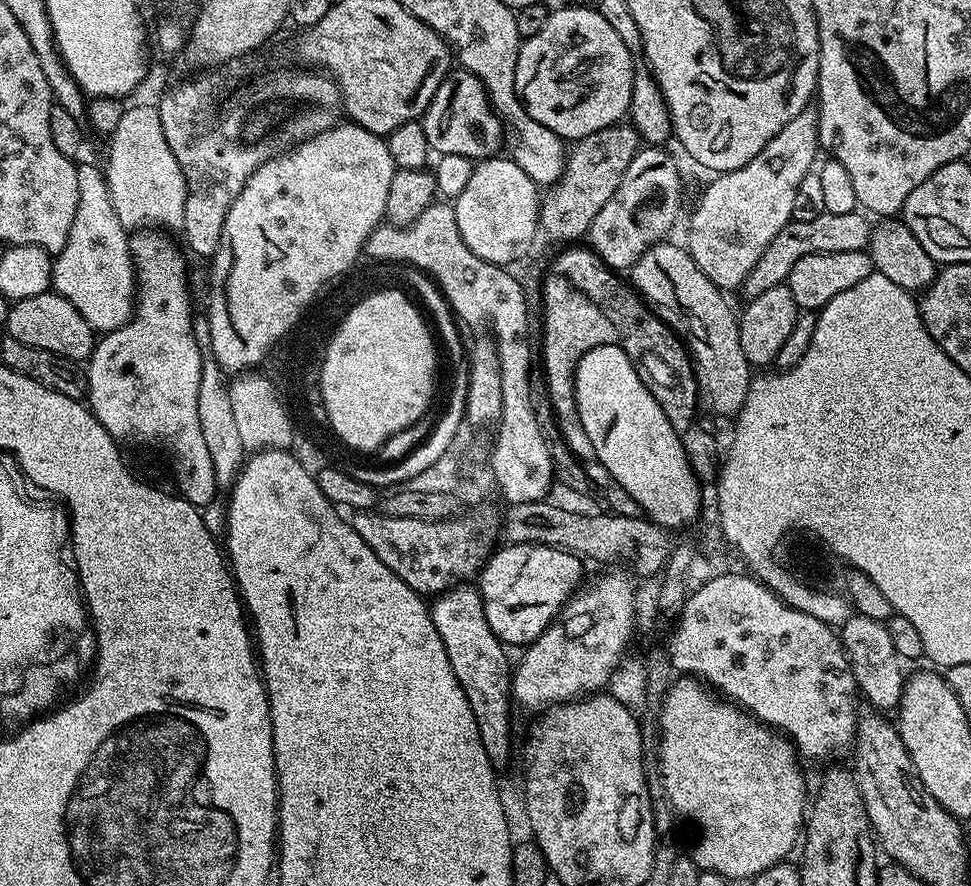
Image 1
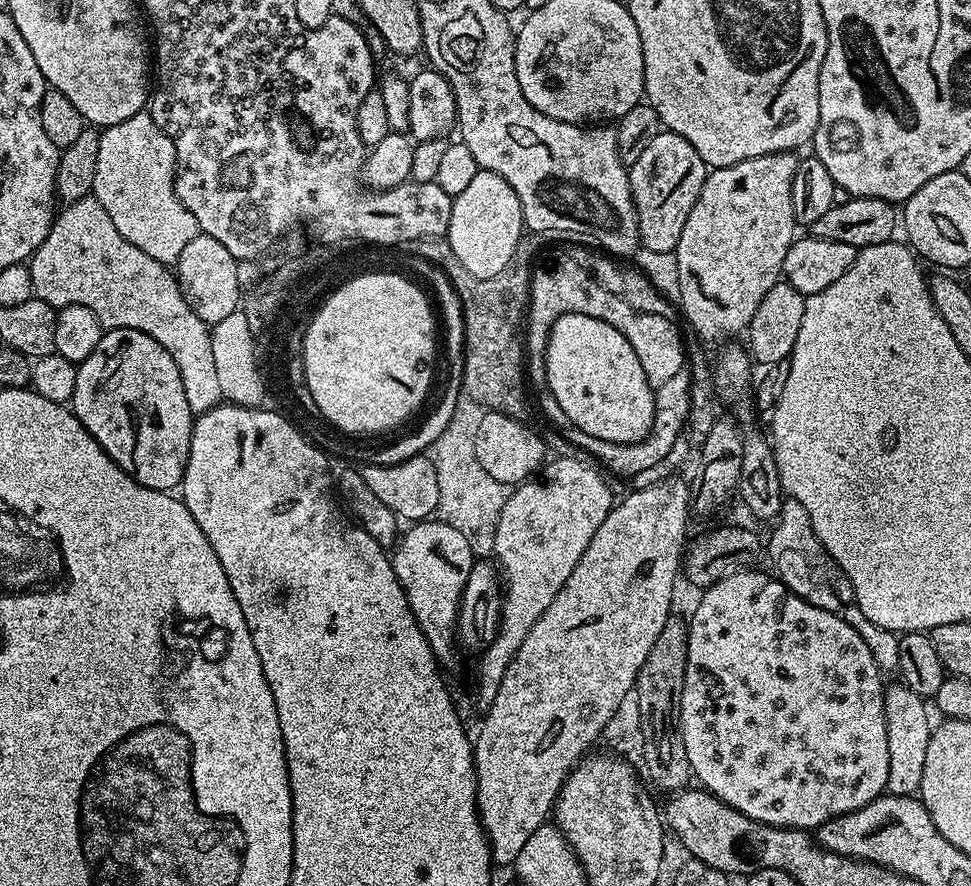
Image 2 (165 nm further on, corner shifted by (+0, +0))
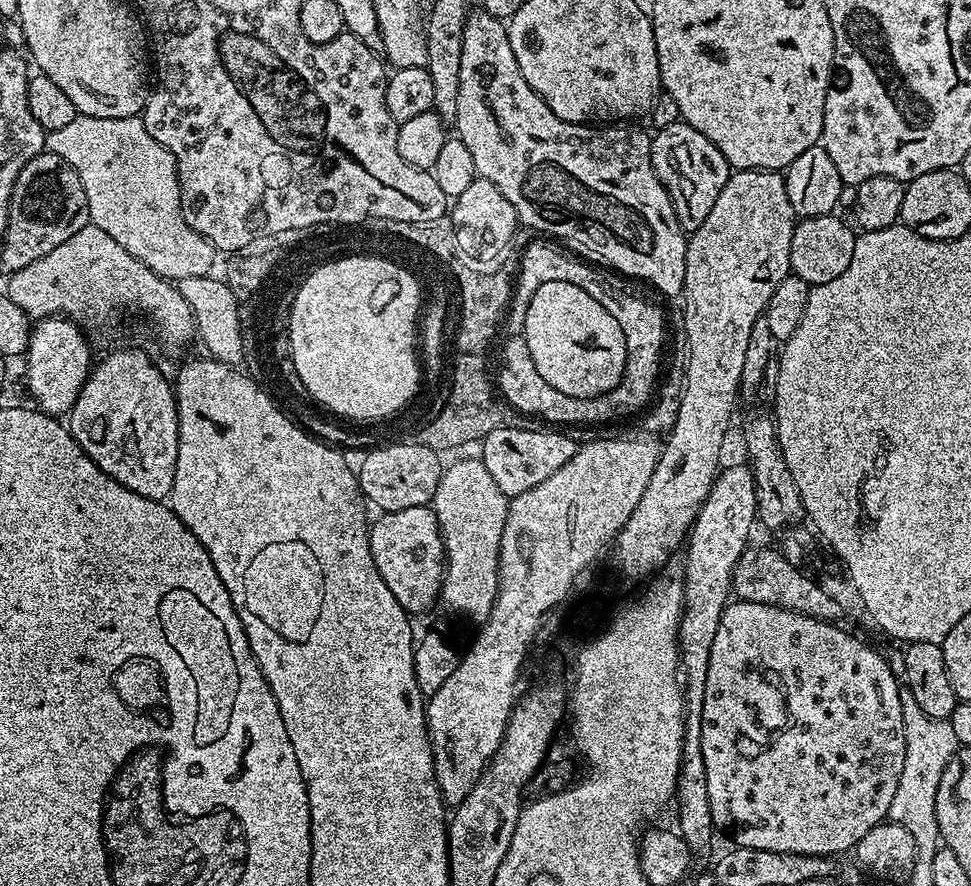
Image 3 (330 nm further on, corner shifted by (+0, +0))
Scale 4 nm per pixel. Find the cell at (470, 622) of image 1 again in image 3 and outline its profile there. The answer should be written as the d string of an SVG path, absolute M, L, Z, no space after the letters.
M410 506L410 510L398 510L397 512L386 512L377 515L377 520L371 521L368 530L368 545L370 546L370 554L374 558L374 566L378 566L378 574L382 574L382 582L386 582L386 586L390 586L390 594L394 594L394 598L398 598L398 602L403 606L405 612L415 614L415 612L428 612L435 606L436 600L441 599L442 589L444 586L444 574L446 571L446 553L444 551L444 538L440 535L440 523L435 512L429 506Z

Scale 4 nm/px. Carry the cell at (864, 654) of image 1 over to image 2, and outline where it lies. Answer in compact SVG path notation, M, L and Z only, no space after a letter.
M889 687L884 695L886 710L886 736L889 743L890 771L887 775L887 793L891 796L915 795L925 766L926 749L932 736L932 721L928 718L925 699L909 688Z

